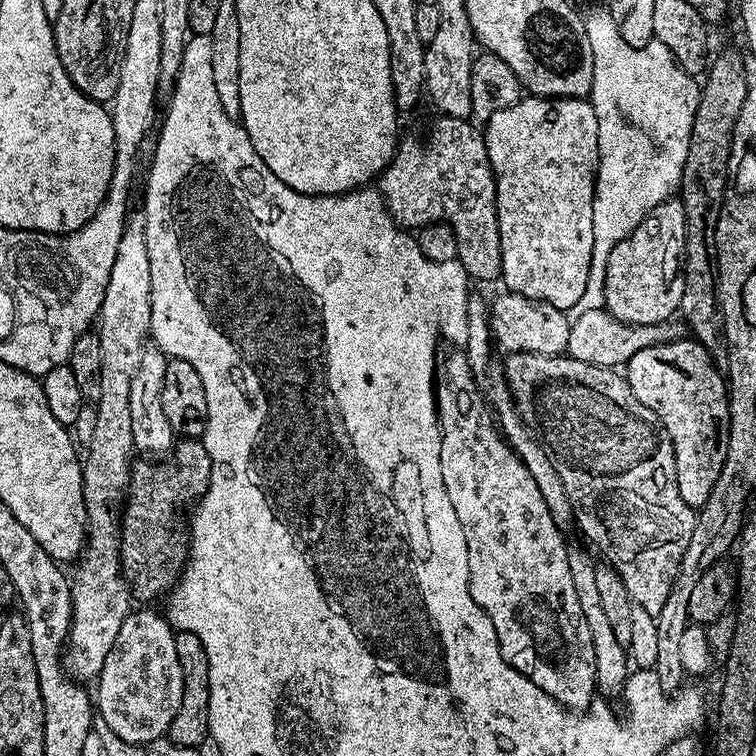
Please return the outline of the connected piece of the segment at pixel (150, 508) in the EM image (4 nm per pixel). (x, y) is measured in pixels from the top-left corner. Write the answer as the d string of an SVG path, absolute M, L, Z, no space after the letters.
M180 438L175 441L174 451L170 458L162 462L149 462L140 458L133 463L130 469L130 483L126 493L126 503L122 508L120 517L120 571L128 581L130 596L136 602L152 602L172 591L176 581L184 573L184 565L188 563L188 542L190 539L186 520L180 517L180 507L183 504L191 505L199 501L206 494L210 486L212 463L210 454L206 450L203 439Z

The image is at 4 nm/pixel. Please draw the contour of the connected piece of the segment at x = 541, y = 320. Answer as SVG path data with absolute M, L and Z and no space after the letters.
M501 291L501 296L491 297L488 306L488 322L492 328L492 339L504 347L505 353L529 352L558 356L568 351L570 338L570 317L562 308L555 308L546 302L526 298L517 292Z

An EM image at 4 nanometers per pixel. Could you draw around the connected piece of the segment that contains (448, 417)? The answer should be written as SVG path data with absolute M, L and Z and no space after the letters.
M452 350L448 357L439 361L434 373L434 391L436 393L436 417L440 423L440 461L442 462L442 482L446 482L446 494L450 494L450 502L454 505L454 514L458 514L458 522L462 522L462 530L466 534L466 546L468 547L468 585L474 602L494 622L496 637L500 643L502 658L514 670L518 670L538 690L550 694L569 710L583 710L592 703L597 695L596 687L596 663L594 662L594 642L590 634L590 626L586 626L586 618L582 614L582 606L578 602L578 594L574 590L574 578L570 578L570 562L568 561L569 545L564 544L565 533L554 522L550 510L546 506L546 498L542 498L542 490L534 482L530 470L520 461L519 456L513 451L508 441L501 435L499 427L494 423L493 413L485 393L478 385L478 377L470 370L470 362L465 358L463 351Z

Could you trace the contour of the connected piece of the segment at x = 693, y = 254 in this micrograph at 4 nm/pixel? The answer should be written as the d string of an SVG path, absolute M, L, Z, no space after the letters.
M732 48L718 53L716 61L713 64L711 61L703 77L705 80L702 80L698 110L694 114L690 150L686 154L686 166L682 170L678 189L678 199L686 210L686 250L682 265L684 289L679 315L687 331L717 362L727 361L728 343L718 299L716 227L724 205L724 192L728 188L732 131L750 87L748 76L744 73L745 57L741 56Z

